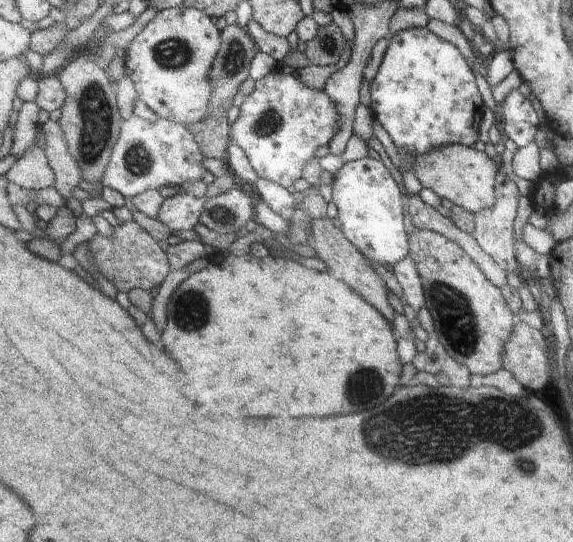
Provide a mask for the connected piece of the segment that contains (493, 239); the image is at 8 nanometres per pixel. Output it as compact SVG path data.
M502 170L497 175L497 183L495 193L497 195L497 203L492 207L484 208L482 211L475 213L475 226L473 236L480 244L480 247L504 269L514 273L520 272L519 261L515 254L515 232L514 219L518 213L518 201L520 195L526 191L525 186L517 184L510 176Z

